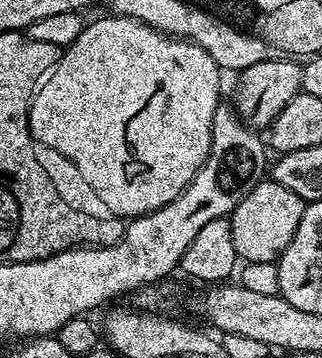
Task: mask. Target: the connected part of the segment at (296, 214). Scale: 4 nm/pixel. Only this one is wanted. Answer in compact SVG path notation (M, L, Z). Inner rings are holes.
M271 178L261 180L250 194L242 198L242 202L238 202L230 217L237 257L250 263L277 263L294 238L294 230L302 220L305 207L306 202L298 198L294 190L286 190L286 186Z

